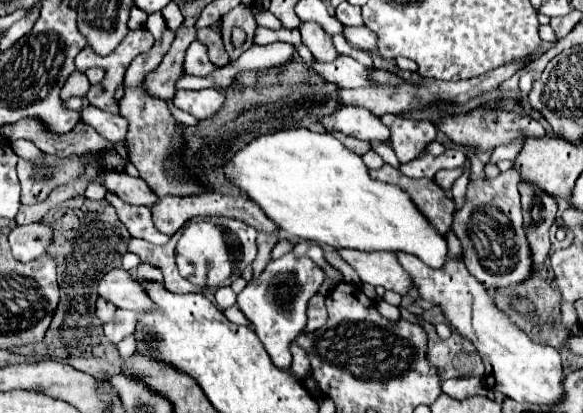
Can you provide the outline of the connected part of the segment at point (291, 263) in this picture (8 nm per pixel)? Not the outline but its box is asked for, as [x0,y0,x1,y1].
[237,253,323,373]

